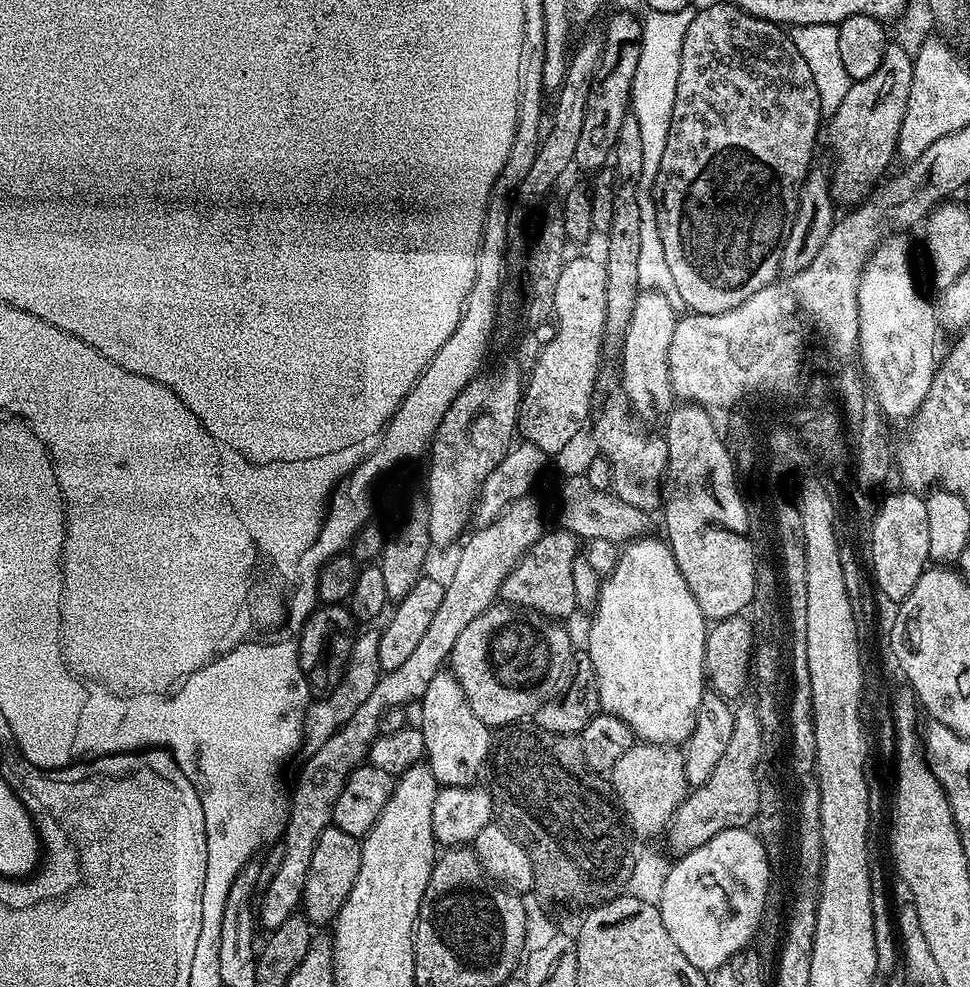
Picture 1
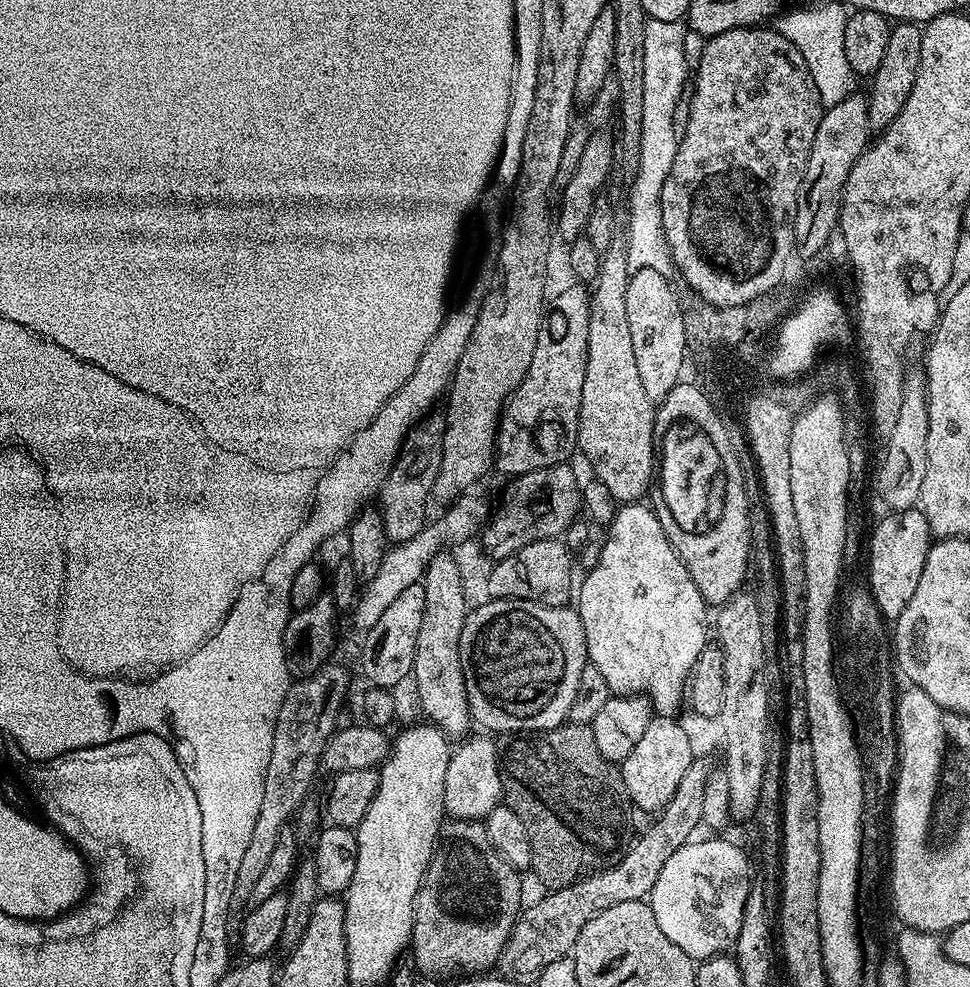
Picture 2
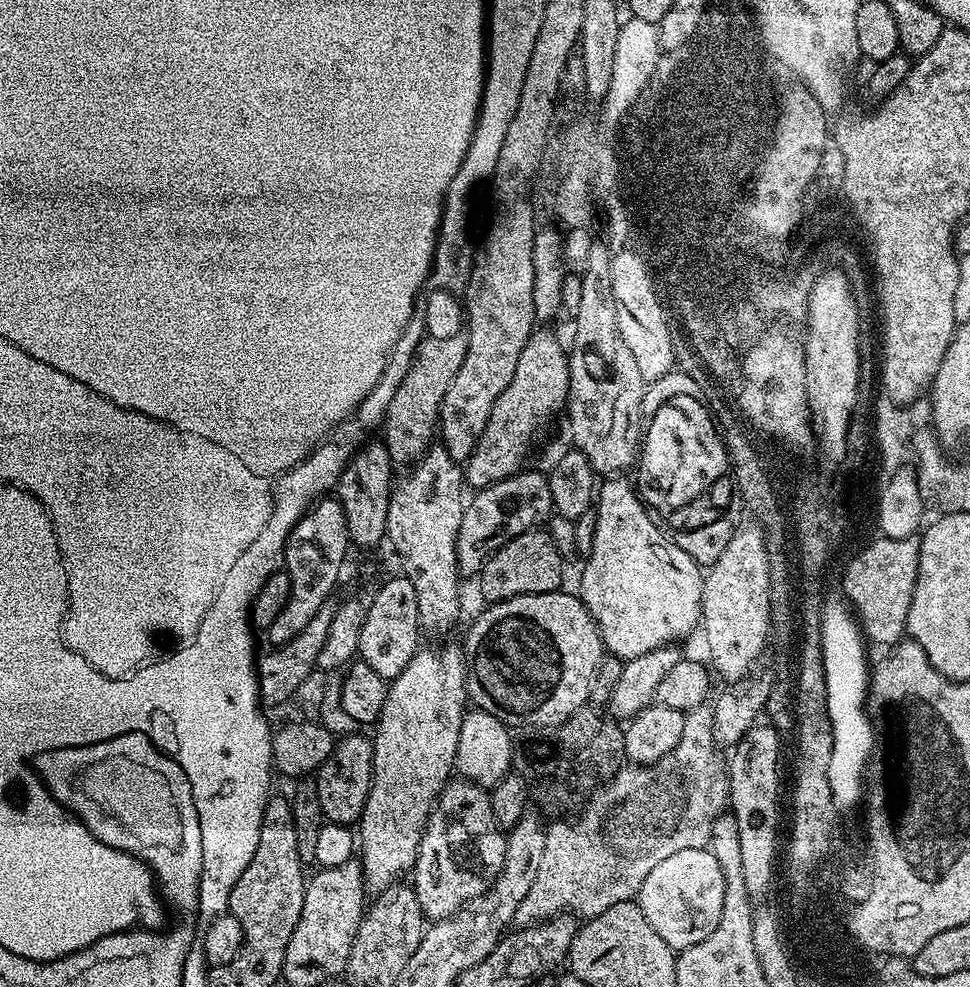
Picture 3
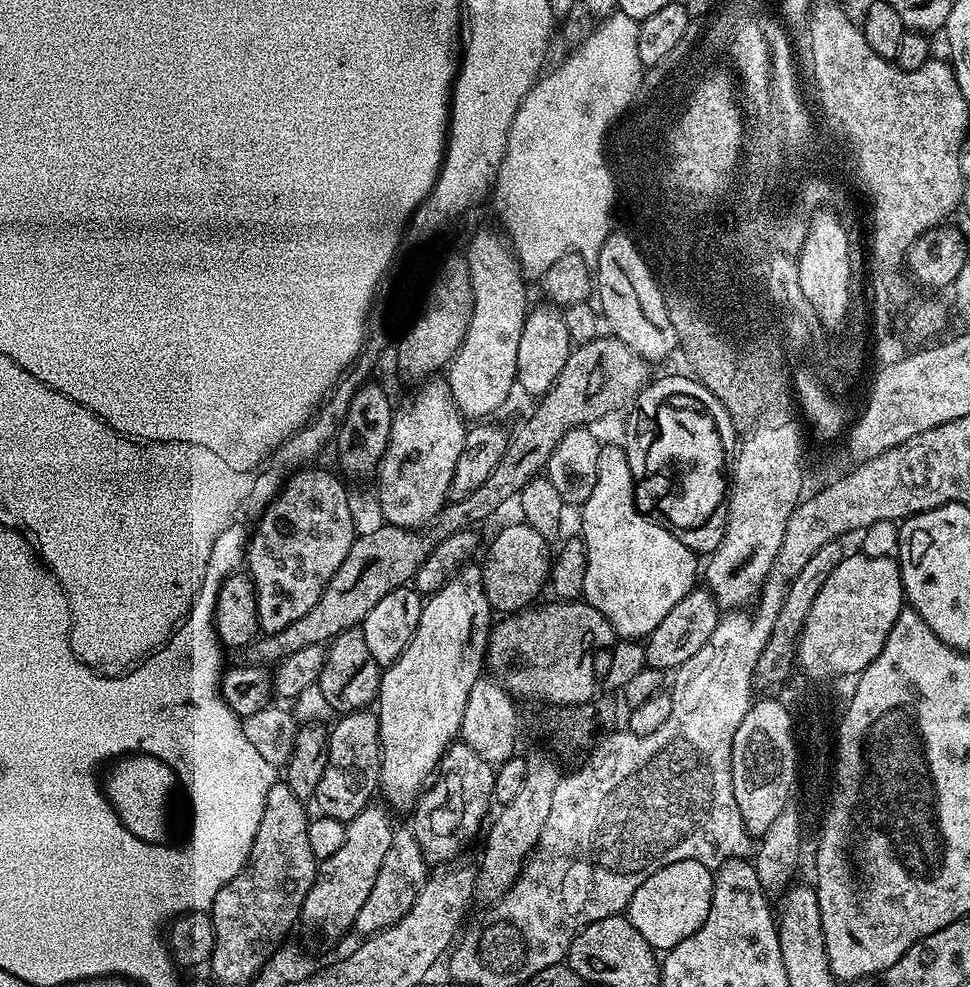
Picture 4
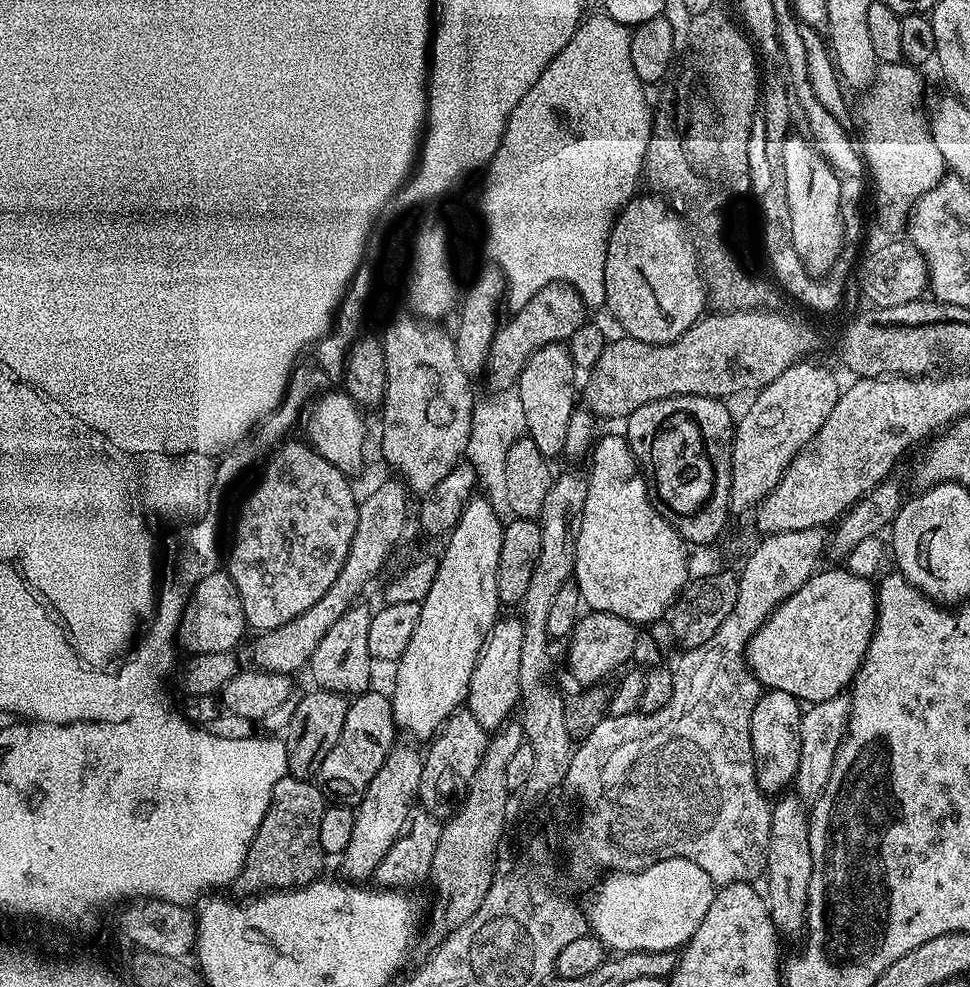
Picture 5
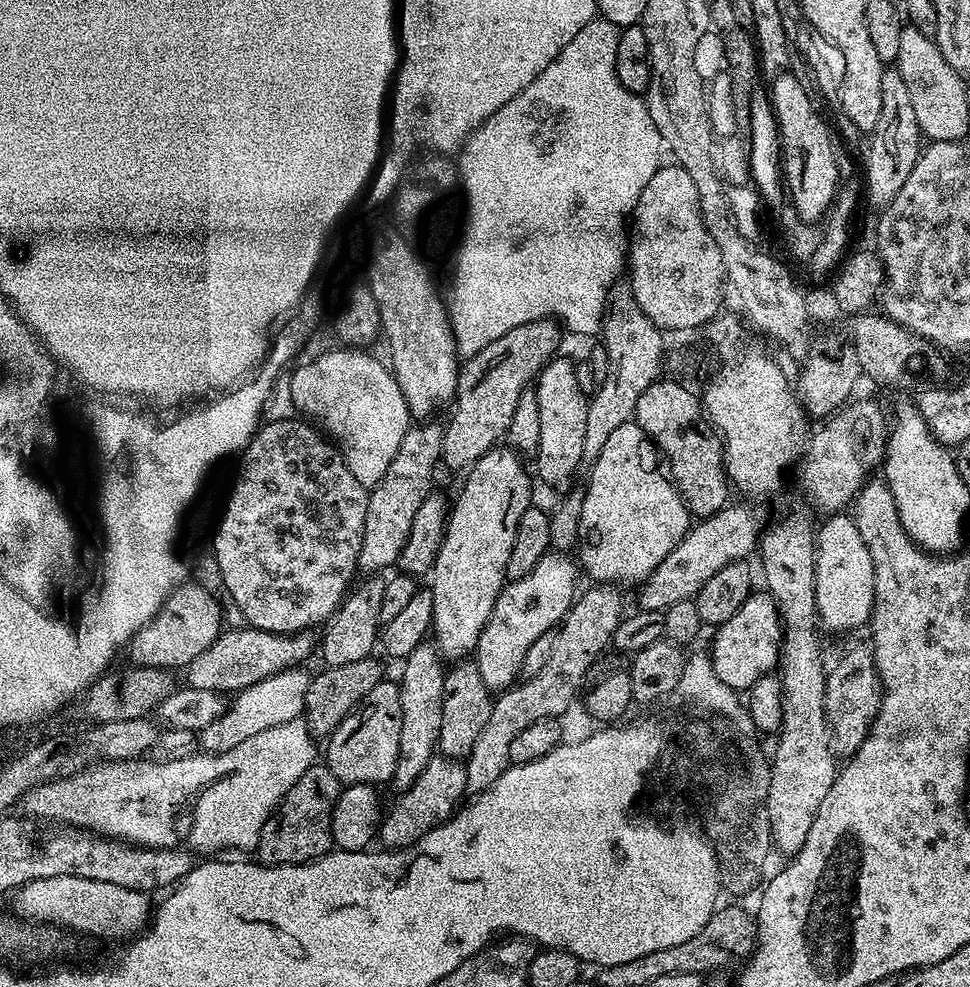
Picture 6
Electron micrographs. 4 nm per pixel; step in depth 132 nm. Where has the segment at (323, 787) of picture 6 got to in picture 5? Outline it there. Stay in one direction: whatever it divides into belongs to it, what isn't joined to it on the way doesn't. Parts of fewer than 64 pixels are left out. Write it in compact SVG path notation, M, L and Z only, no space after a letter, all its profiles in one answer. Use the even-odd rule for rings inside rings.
M286 775L272 787L270 806L252 839L244 859L244 869L234 881L234 888L244 894L263 894L269 890L301 888L321 875L326 863L318 842L318 822L326 807L319 783Z

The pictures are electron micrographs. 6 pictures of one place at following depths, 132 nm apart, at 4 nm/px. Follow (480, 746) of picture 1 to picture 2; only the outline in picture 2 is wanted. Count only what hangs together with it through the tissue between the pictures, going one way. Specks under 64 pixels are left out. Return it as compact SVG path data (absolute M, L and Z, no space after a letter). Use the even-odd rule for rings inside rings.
M442 551L428 564L424 572L423 586L426 606L422 614L422 626L418 630L418 642L414 650L412 676L416 680L416 696L427 719L443 730L449 738L469 735L473 713L468 706L468 691L460 657L462 626L470 611L468 596L464 593L464 576L455 555Z

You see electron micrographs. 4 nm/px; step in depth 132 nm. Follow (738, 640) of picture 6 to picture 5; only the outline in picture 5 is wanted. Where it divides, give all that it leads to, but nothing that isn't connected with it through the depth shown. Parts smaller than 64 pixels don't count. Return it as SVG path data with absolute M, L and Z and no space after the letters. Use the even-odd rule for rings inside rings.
M844 566L828 568L825 572L817 570L797 592L783 600L752 635L746 653L748 669L765 689L782 690L808 706L826 702L826 698L841 695L855 680L875 629L876 584Z

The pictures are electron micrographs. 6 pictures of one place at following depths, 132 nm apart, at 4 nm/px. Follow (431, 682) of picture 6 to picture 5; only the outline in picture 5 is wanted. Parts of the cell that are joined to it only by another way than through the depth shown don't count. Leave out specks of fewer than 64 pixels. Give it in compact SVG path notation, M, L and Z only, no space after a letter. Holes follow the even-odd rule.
M403 742L393 744L390 754L386 754L386 762L382 762L378 774L374 774L374 779L370 781L370 786L366 786L359 804L355 805L354 831L350 834L346 850L338 860L341 870L348 875L345 877L349 881L364 882L367 881L364 880L367 876L369 879L375 873L382 858L386 858L386 850L394 846L394 842L404 831L404 826L414 811L422 782L424 756L421 749L419 752L415 748L417 745L412 744L403 744Z

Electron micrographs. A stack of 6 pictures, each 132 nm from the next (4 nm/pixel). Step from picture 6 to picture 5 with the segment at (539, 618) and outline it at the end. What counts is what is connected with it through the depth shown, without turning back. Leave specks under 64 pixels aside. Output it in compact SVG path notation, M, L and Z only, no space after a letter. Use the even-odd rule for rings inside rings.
M512 616L497 619L489 632L484 649L480 651L478 662L474 666L474 674L470 674L466 710L478 718L478 726L488 733L509 723L512 711L517 711L520 699L520 683L518 682L518 662L522 662L522 636L524 621Z

